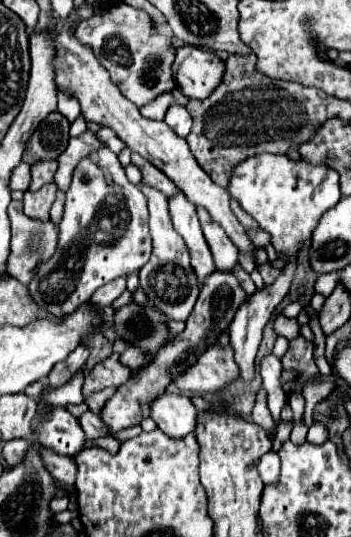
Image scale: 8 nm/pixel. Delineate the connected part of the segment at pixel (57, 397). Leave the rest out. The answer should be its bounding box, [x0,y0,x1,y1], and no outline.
[46,373,84,407]

